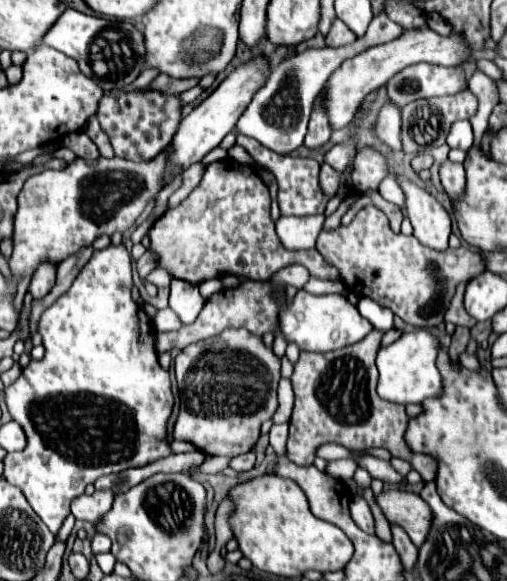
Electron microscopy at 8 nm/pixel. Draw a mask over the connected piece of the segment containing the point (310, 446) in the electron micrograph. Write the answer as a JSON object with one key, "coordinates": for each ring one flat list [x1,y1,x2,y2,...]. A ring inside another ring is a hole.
{"coordinates":[[374,329,362,341,346,345,342,349,326,353,300,353,296,373,292,373,296,401,286,443,286,457,292,463,312,465,316,447,322,443,340,443,346,449,384,447,392,453,392,457,408,461,426,483,436,479,438,461,432,455,412,451,404,439,410,421,410,417,406,415,406,407,400,403,384,401,376,393,378,369,374,361,382,337,384,333,378,333,378,329]]}

